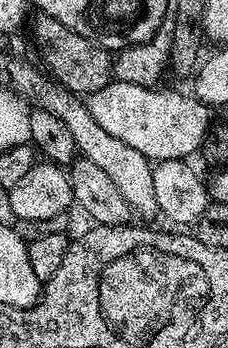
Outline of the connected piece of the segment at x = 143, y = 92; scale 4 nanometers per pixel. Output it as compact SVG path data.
M110 80L86 98L88 111L99 127L115 139L130 144L150 162L186 160L198 152L211 127L209 107L195 96L179 91L161 91L135 83Z

